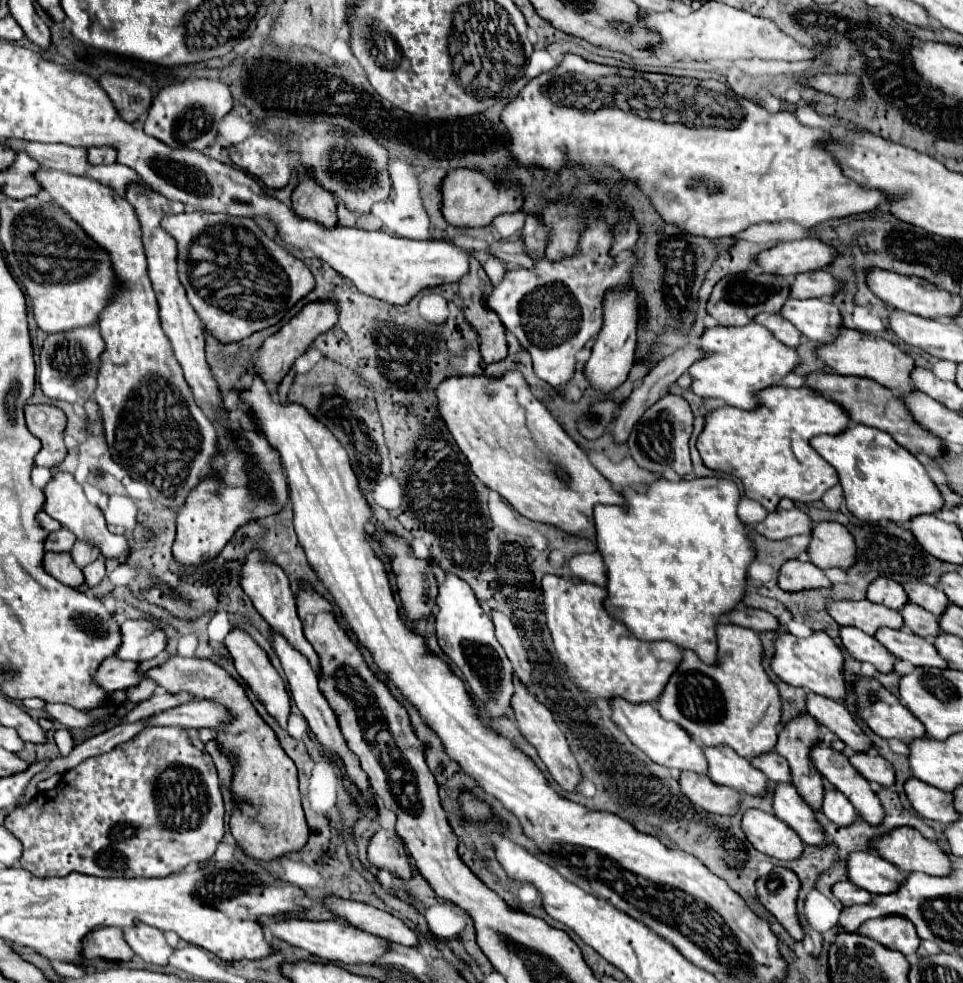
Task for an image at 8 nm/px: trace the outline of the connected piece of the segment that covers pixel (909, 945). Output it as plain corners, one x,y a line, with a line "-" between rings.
884,916
876,920
866,920
860,930
862,936
880,942
890,950
898,950
904,956
912,954
920,946
920,938
914,932
914,924
902,916

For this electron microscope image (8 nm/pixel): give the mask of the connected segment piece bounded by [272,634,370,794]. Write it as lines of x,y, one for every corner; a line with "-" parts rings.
274,634
274,638
272,638
272,648
274,648
274,652
276,652
278,658
280,658
280,664
282,664
282,670
284,670
284,674
286,674
286,680
288,680
288,686
290,686
290,692
292,692
292,698
294,698
294,704
298,706
298,710
300,710
300,712
304,714
304,718
308,720
310,730
314,732
316,740
318,740
322,746
326,746
330,752
338,754
338,756
344,760
346,776
348,776
364,794
368,794
368,792
370,792
368,776
366,776
366,772
360,768
360,762
358,762
358,758
354,756
354,752
350,752
350,748
346,746
346,742
344,742
344,738
342,738
342,732
340,732
340,728
338,728
338,720
336,720
332,708
328,706
326,698
324,698
322,692
318,690
318,676
316,676
316,672
310,668
310,662
308,662
296,648
292,648
292,646
284,640
284,636
280,636
280,634

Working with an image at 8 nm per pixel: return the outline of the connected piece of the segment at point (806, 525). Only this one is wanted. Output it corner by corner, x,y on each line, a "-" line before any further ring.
782,498
780,504
778,504
778,510
770,512
760,524
754,524
754,526
750,526
750,528
754,528
756,532
760,532
762,536
766,536
766,538
770,538
770,540
784,540
784,538
794,536
794,534
810,534
810,532
812,532
812,526
814,526
814,522
810,520
808,514
804,514
792,500

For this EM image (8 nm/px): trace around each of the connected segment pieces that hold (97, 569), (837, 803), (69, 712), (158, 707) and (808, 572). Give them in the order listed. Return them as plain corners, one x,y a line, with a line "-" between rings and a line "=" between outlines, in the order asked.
100,556
98,560
90,562
82,572
84,572
84,576
86,576
86,584
88,584
90,588
96,586
96,584
100,584
100,580
104,578
104,558
=
826,790
824,804
822,804
822,812
826,814
826,818
830,822
834,822
834,824
838,824
842,828
848,828
856,820
854,806
838,790
=
46,704
44,712
58,724
62,724
64,728
86,728
88,722
92,722
96,718
96,714
82,714
80,710
68,706
68,704
=
158,692
150,700
144,700
142,704
138,704
130,714
126,714
124,722
136,722
140,718
146,718
146,716
152,716
152,714
158,714
158,712
164,712
164,710
170,710
170,708
180,706
180,704
190,702
190,700
194,700
194,696
190,692
178,692
178,694
=
788,560
780,570
778,586
786,592
802,592
810,588
826,588
832,586
832,582
824,576
824,572
818,566
810,562

